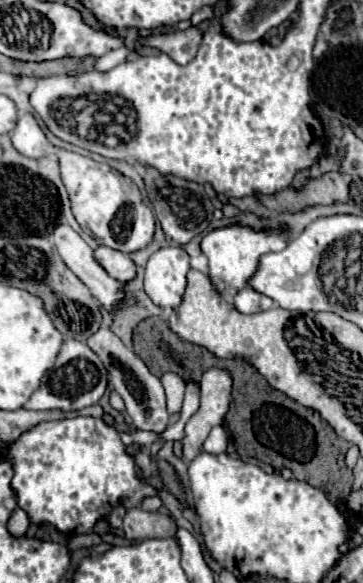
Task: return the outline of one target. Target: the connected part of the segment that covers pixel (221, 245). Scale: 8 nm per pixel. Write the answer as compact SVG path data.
M229 226L221 230L209 232L203 242L201 250L209 258L209 268L211 268L211 280L219 292L223 292L223 286L229 286L229 292L235 294L239 288L247 286L249 278L255 274L259 258L267 252L277 252L283 250L287 244L289 236L287 232L253 232L251 228L241 228L241 226Z

